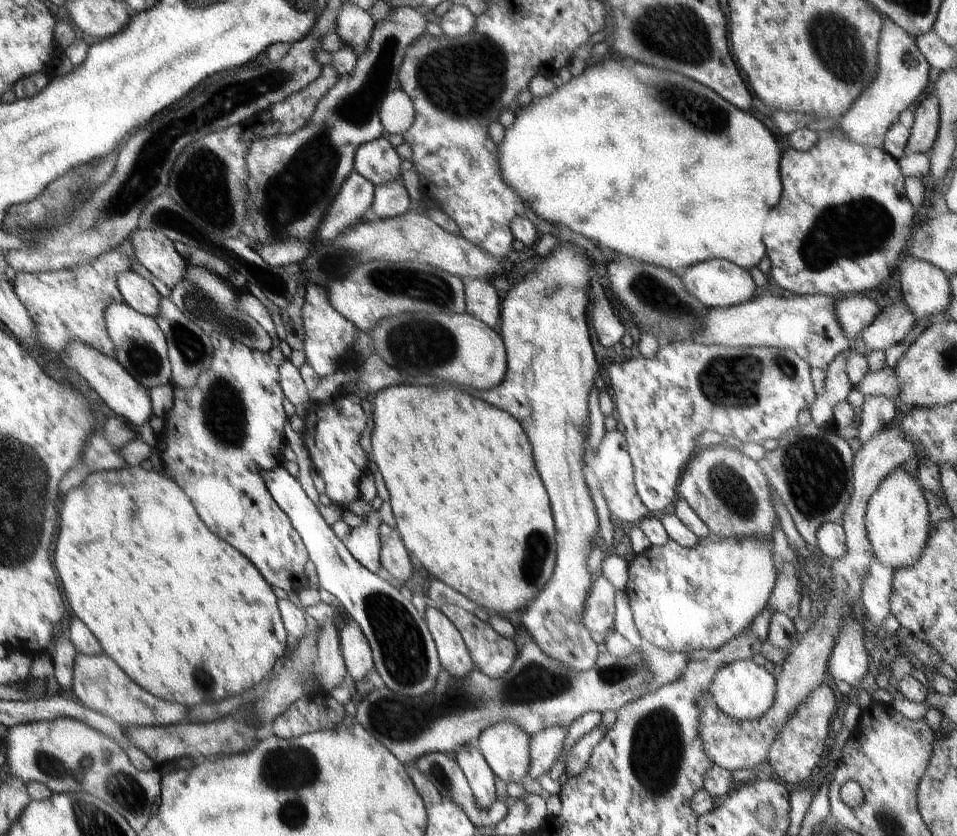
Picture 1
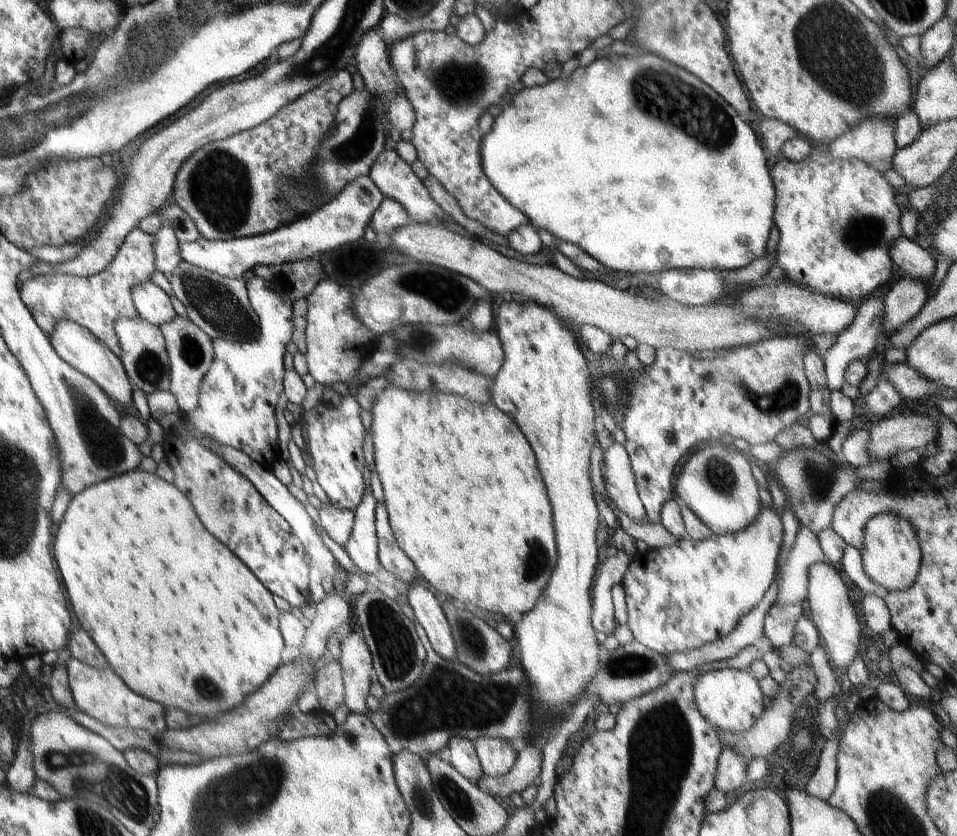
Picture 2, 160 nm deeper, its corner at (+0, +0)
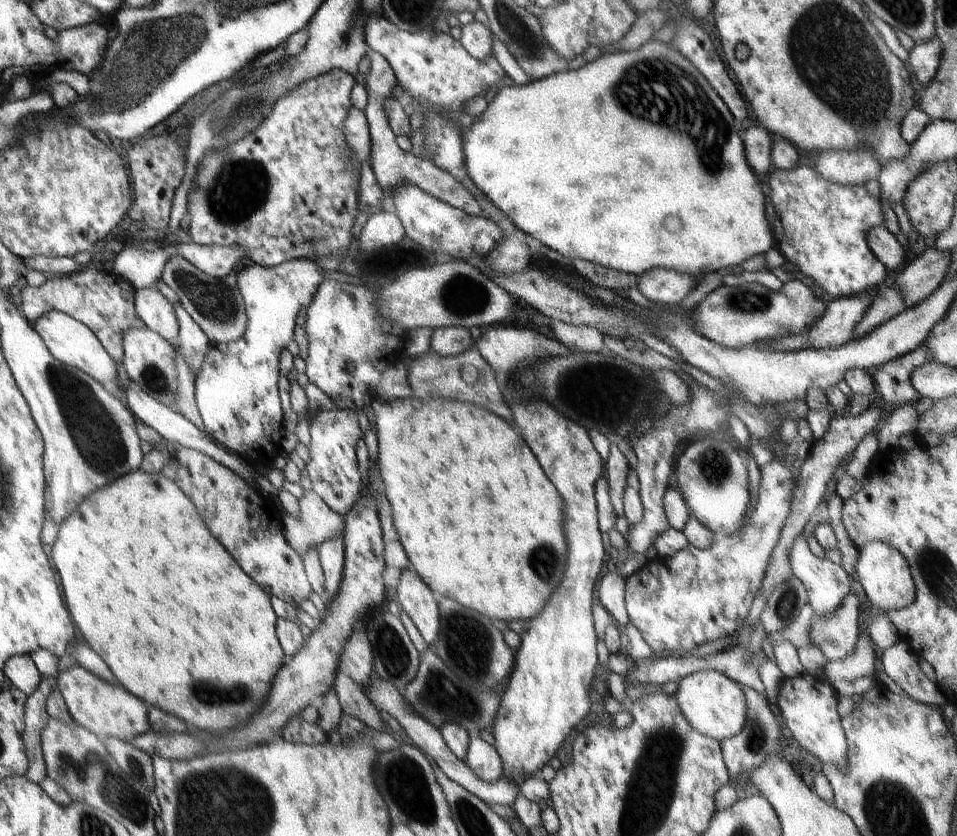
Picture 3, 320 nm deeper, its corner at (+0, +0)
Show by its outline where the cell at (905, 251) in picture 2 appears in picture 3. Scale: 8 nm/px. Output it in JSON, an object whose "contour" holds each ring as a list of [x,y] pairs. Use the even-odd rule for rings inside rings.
{"contour":[[[874,227],[866,232],[866,242],[874,256],[886,266],[887,270],[895,270],[906,260],[905,250],[888,228]]]}

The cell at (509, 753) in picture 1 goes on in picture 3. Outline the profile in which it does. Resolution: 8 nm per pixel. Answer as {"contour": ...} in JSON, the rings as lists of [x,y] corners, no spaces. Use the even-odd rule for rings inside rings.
{"contour":[[[469,736],[468,754],[466,754],[466,766],[482,780],[495,782],[502,775],[502,760],[494,746],[482,740],[479,736]]]}

